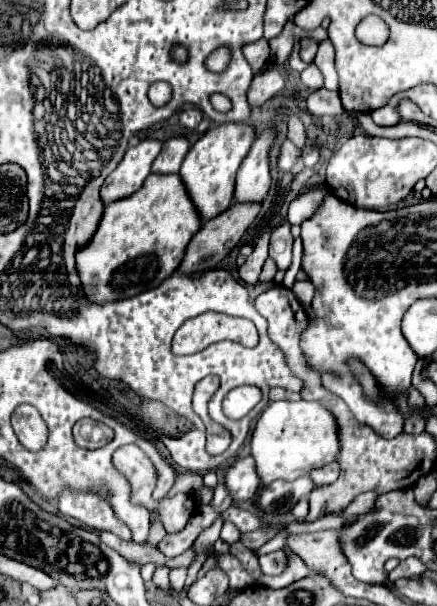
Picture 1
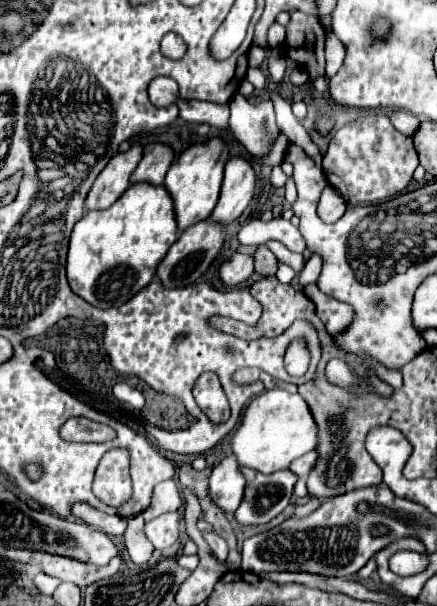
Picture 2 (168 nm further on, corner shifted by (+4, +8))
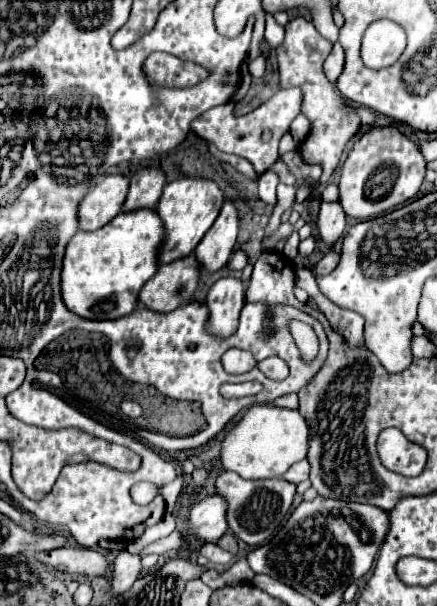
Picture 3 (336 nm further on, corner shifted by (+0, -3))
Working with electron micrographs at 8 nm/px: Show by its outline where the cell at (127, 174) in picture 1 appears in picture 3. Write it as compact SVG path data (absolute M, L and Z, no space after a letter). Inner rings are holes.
M113 173L103 177L91 193L81 201L79 207L79 229L95 231L107 225L125 203L129 191L129 177L123 173Z

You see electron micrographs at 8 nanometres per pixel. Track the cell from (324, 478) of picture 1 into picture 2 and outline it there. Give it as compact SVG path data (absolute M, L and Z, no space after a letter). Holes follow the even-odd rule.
M309 452L305 456L299 456L297 460L293 460L293 464L289 466L289 470L297 476L307 476L311 472L311 468L315 466L317 462L317 452Z

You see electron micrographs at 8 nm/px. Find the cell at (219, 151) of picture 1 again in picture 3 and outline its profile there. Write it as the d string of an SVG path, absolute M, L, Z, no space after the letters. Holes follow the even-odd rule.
M185 177L181 181L171 181L169 185L165 185L157 205L157 213L161 215L165 231L167 231L163 249L159 253L159 261L171 263L175 259L185 257L187 253L193 253L197 243L203 239L203 235L209 231L209 227L217 219L223 199L225 197L219 185L205 177Z

